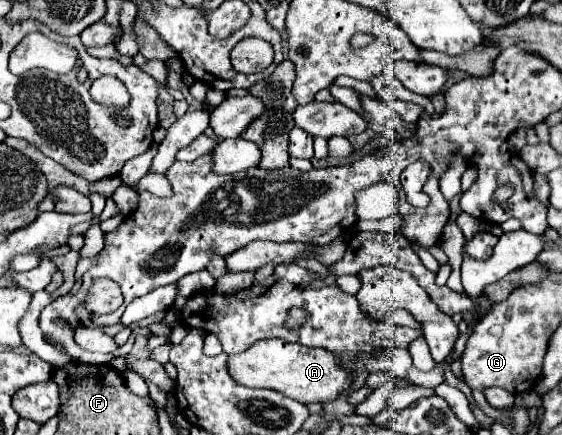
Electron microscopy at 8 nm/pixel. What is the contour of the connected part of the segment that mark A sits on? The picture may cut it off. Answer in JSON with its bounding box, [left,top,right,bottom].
[229,339,351,405]

